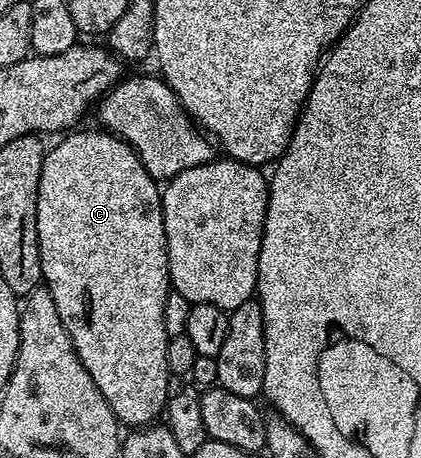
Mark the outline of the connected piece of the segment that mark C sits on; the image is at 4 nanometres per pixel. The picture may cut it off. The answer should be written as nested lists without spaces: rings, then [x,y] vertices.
[[[104,128],[81,129],[66,133],[62,142],[45,151],[37,189],[41,277],[55,300],[55,308],[59,308],[59,320],[71,336],[83,368],[103,392],[118,423],[125,428],[144,428],[166,413],[171,393],[167,364],[170,336],[163,324],[163,304],[167,304],[171,283],[161,190],[158,179],[149,175],[122,138]]]

